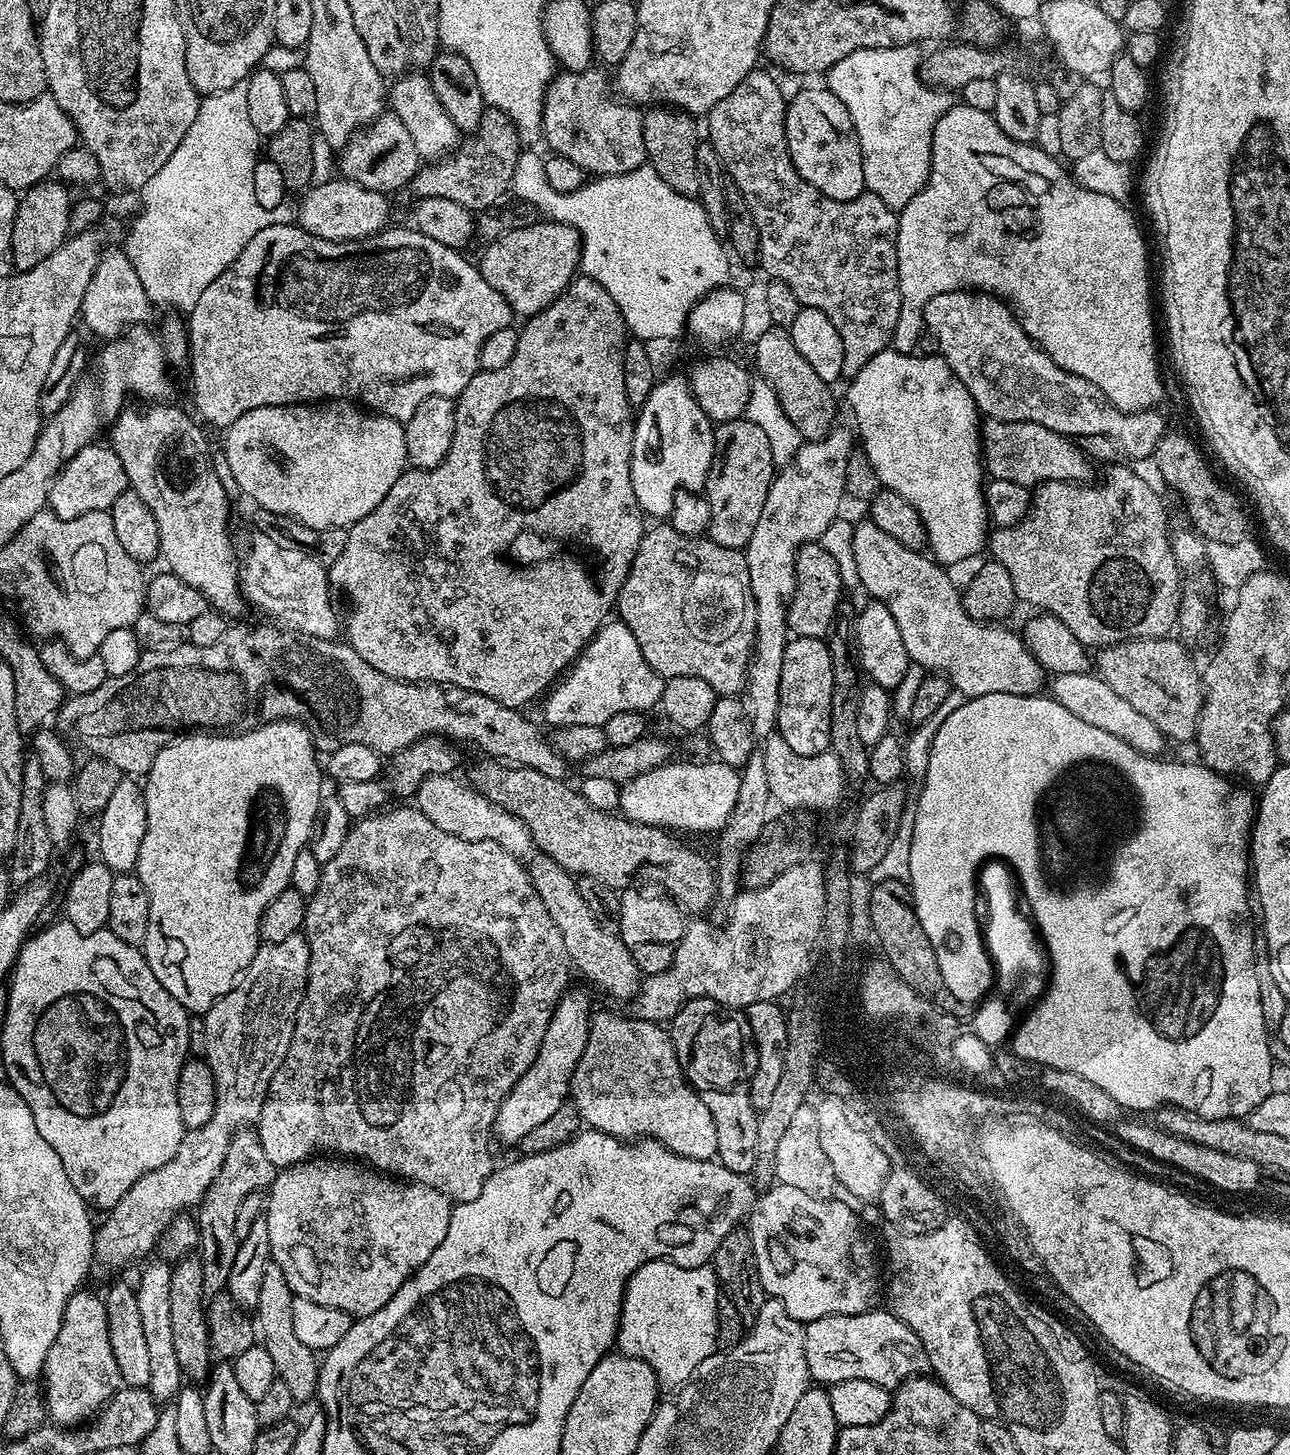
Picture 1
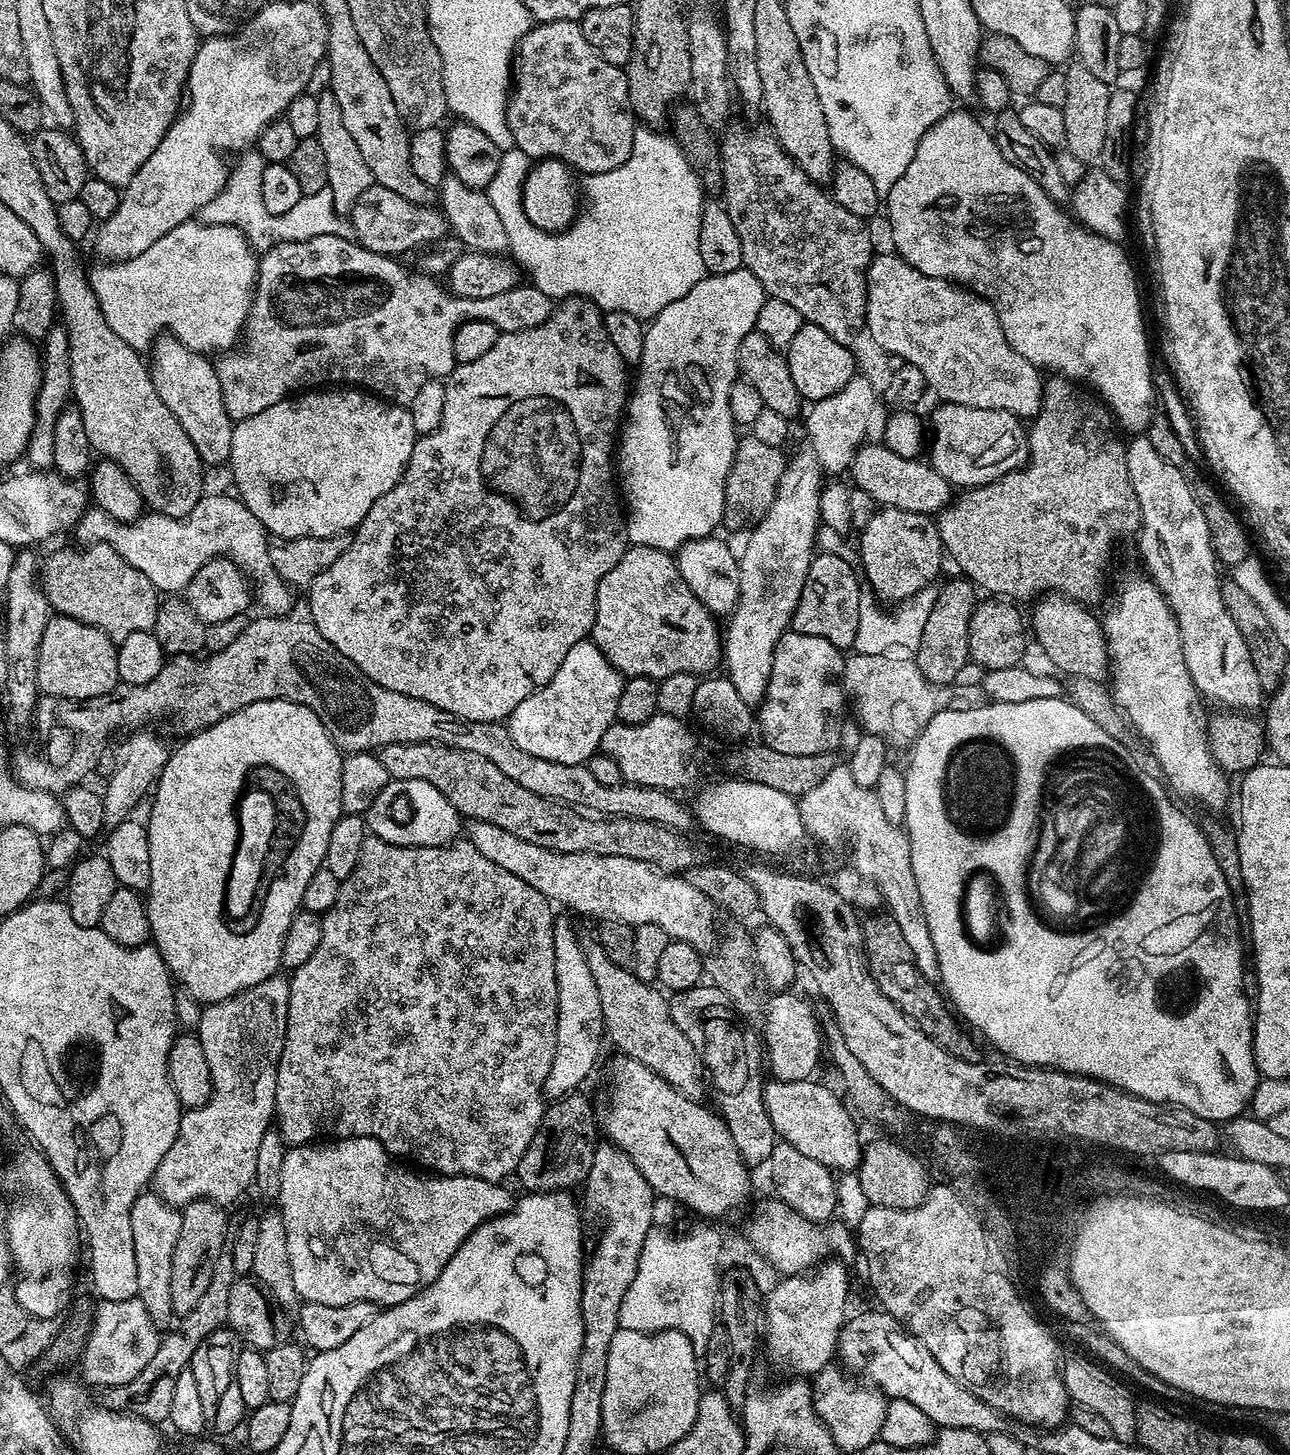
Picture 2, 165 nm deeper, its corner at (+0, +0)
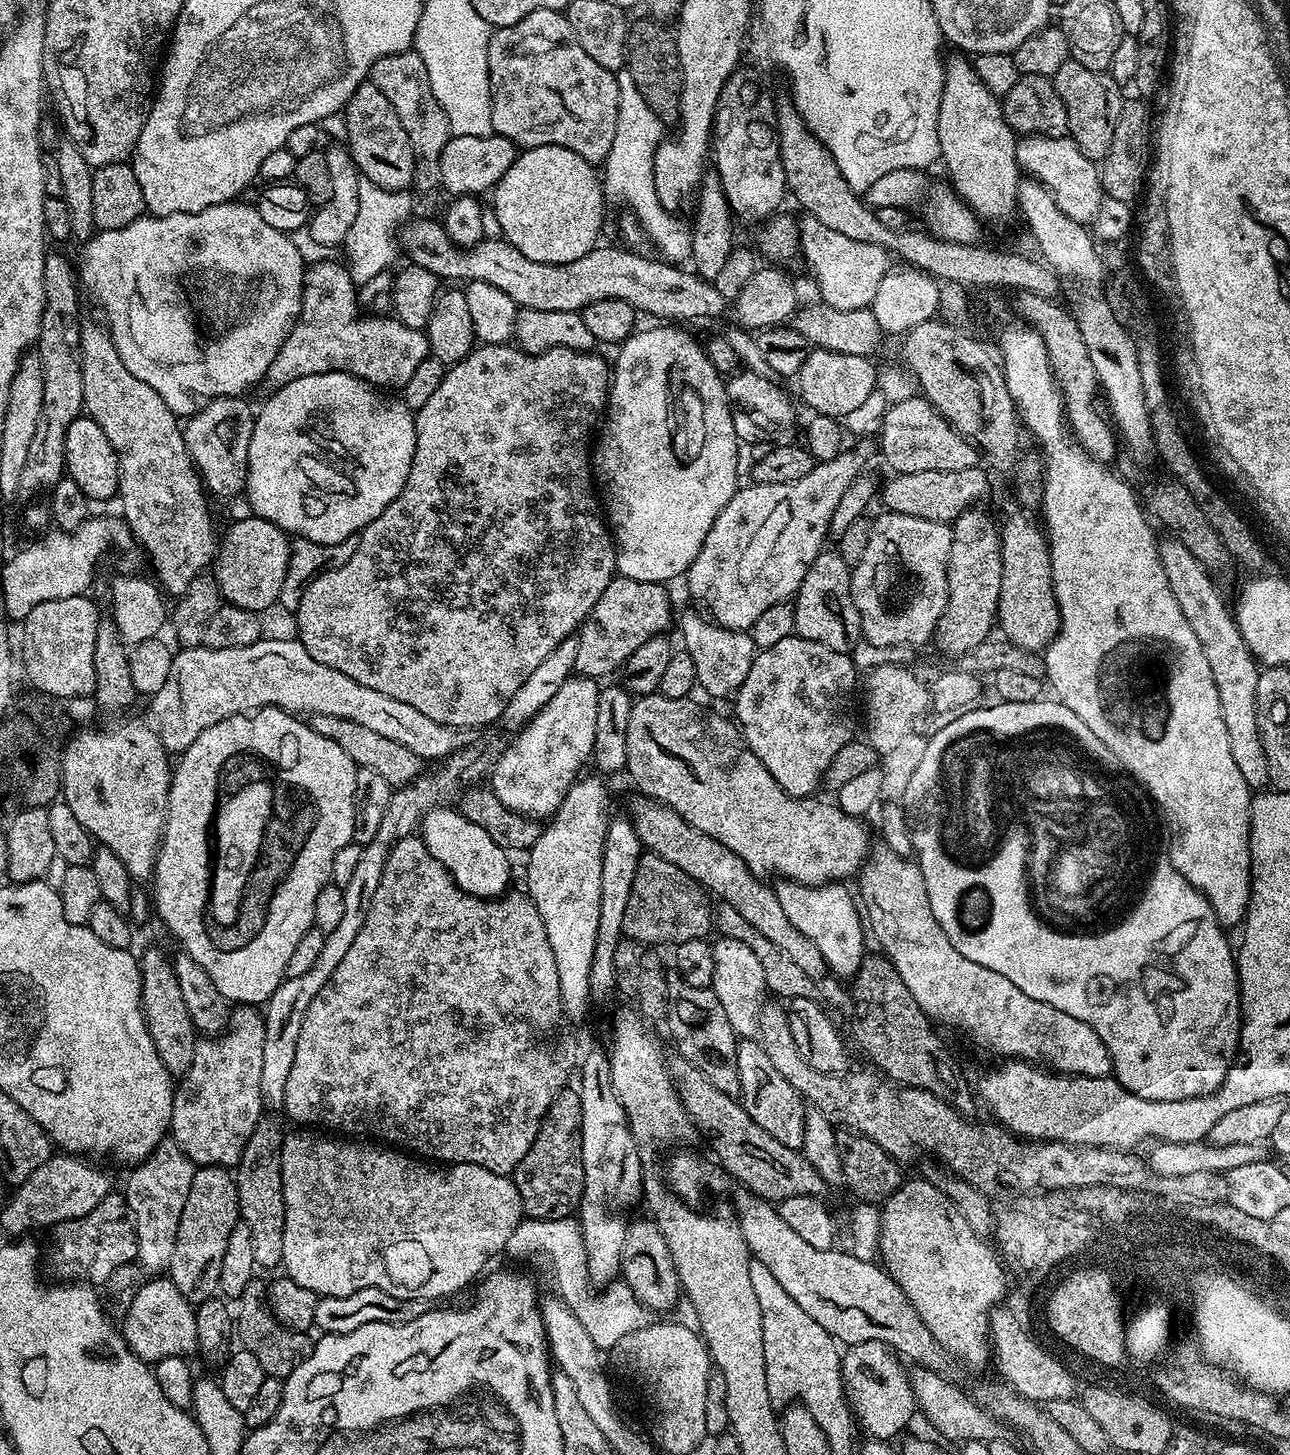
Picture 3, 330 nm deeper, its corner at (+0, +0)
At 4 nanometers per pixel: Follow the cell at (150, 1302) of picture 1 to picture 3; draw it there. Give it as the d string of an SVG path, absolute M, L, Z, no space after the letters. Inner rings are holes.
M164 1139L145 1160L139 1161L128 1176L128 1189L122 1195L128 1201L128 1214L136 1231L138 1254L136 1260L145 1273L164 1274L174 1258L174 1242L178 1238L178 1222L182 1222L182 1210L186 1206L186 1194L190 1194L190 1182L196 1168L175 1140Z

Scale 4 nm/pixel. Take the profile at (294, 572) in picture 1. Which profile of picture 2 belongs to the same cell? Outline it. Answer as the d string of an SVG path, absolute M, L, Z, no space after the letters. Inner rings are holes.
M235 495L201 496L199 502L185 516L161 516L145 514L134 522L123 524L110 514L95 506L89 507L84 517L77 522L74 535L81 545L109 544L134 566L142 570L146 578L160 594L180 594L188 587L190 578L213 558L227 558L235 562L249 581L254 585L254 596L265 613L286 616L293 611L293 585L283 580L270 562L268 546L269 533L265 532L262 522L250 514L250 510Z

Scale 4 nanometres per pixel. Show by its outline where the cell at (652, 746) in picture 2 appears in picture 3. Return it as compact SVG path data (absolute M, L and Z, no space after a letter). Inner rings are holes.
M659 694L633 699L630 726L626 726L626 762L628 763L626 772L627 775L632 775L633 782L640 787L639 791L668 805L670 810L674 810L683 820L690 822L694 830L702 830L702 834L710 834L710 838L722 842L726 850L734 850L734 854L738 854L738 858L746 862L746 866L755 876L769 878L768 876L777 872L777 877L793 880L795 884L831 884L851 881L851 876L853 879L859 873L864 866L864 861L870 855L868 832L864 829L865 821L855 816L844 815L840 805L835 802L827 804L824 800L816 800L817 798L801 798L786 794L786 790L782 790L782 786L774 782L774 774L770 774L770 770L766 770L766 766L762 766L762 762L758 762L758 758L748 749L739 727L729 717L728 721L726 717L719 716L716 712L707 712L702 705L695 704L694 701L695 699L692 698L666 698Z

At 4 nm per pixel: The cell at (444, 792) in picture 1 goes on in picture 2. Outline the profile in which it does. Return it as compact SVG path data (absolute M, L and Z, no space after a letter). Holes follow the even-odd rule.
M472 820L469 825L467 843L473 844L482 858L490 858L490 862L502 866L502 870L510 870L514 878L522 878L526 886L534 886L534 890L553 905L565 904L576 912L589 912L599 921L658 926L670 940L690 942L701 954L711 953L717 947L716 908L710 898L695 889L691 879L683 875L660 872L652 864L634 858L555 852L517 838L502 830L502 826L494 826L494 822Z

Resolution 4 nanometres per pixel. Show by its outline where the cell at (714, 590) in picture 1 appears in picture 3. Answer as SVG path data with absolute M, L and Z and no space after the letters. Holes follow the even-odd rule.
M617 575L610 586L602 590L602 598L594 602L594 610L590 610L578 629L576 672L593 678L608 676L615 668L616 671L623 669L624 663L634 650L638 650L638 646L650 642L652 636L667 633L667 628L674 624L668 590L663 584L638 582L634 578Z

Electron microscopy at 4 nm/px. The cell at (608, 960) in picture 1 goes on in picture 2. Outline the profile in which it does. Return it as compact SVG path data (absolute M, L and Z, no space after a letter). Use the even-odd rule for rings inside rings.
M585 939L583 946L586 964L590 966L590 974L594 974L594 986L598 986L598 1002L602 1002L604 1030L607 1039L616 1043L615 1051L629 1056L634 1062L642 1062L642 1066L650 1066L654 1074L670 1082L670 1086L677 1088L683 1096L703 1097L706 1084L702 1079L701 1053L692 1039L682 1034L672 1021L672 1009L665 993L659 987L638 979L631 967L614 962L599 939Z

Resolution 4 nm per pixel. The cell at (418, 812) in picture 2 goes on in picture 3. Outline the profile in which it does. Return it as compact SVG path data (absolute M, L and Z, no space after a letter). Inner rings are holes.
M445 806L425 812L423 820L418 825L426 850L446 866L446 870L454 878L461 890L471 896L479 896L481 900L499 898L509 891L508 879L512 876L512 868L508 865L509 853L499 848L472 820L467 820L455 807Z

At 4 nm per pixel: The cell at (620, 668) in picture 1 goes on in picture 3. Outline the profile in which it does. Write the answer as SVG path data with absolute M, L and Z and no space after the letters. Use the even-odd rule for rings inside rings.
M574 674L558 689L558 694L542 706L542 710L527 724L515 733L511 741L505 743L504 750L496 760L490 773L490 787L494 795L511 812L533 818L551 818L556 814L556 808L566 798L570 786L576 779L580 767L589 763L594 746L594 725L598 722L598 698L601 685L593 677Z

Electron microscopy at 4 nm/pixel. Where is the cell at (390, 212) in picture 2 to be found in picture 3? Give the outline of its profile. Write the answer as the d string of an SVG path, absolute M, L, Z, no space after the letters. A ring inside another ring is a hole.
M415 220L403 229L404 236L402 232L402 244L412 255L411 263L430 270L444 282L490 282L490 286L498 286L498 290L502 290L520 308L580 312L590 302L621 300L634 306L637 313L649 312L657 316L660 322L688 322L684 320L714 318L728 307L728 301L718 293L713 281L704 280L695 271L688 269L687 272L684 266L660 258L650 260L636 252L597 246L577 261L561 264L536 262L526 258L503 238L485 238L473 248L463 249L451 240L443 223Z

